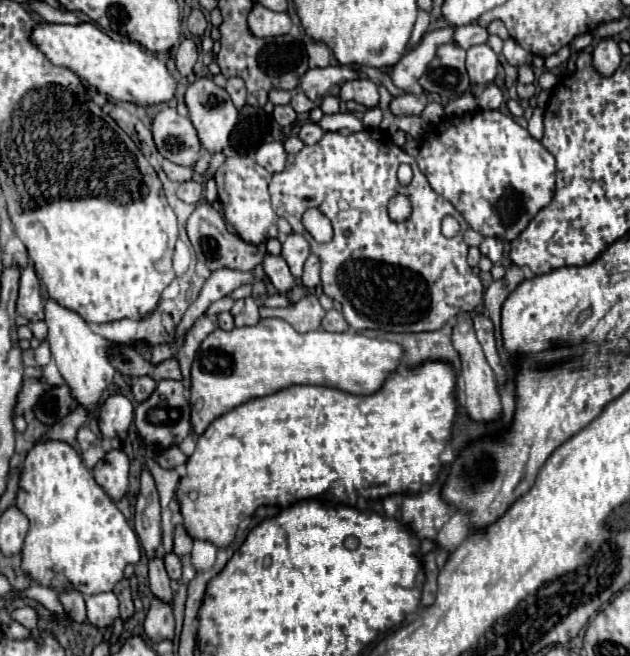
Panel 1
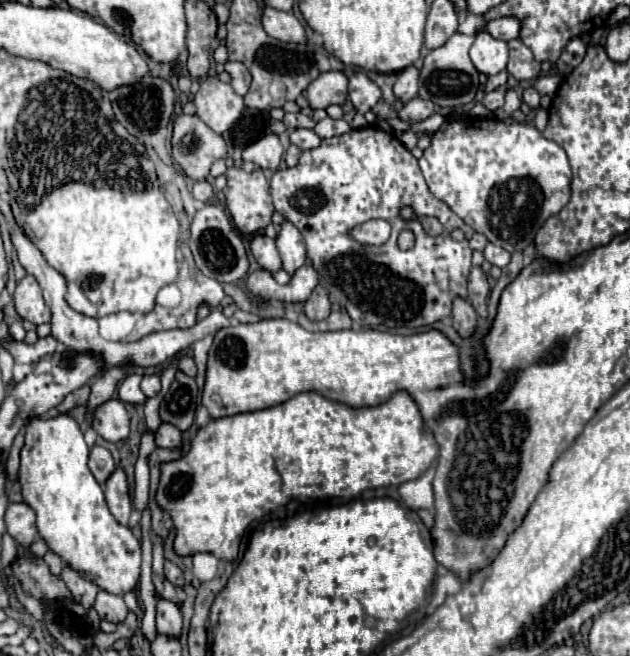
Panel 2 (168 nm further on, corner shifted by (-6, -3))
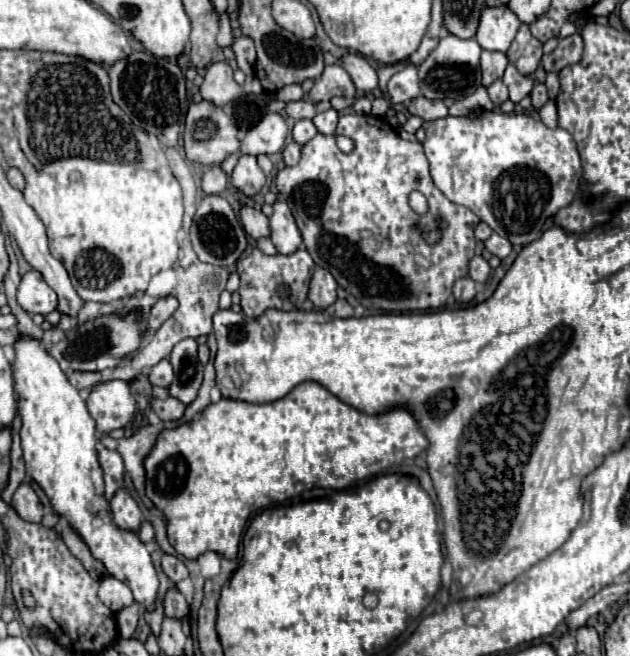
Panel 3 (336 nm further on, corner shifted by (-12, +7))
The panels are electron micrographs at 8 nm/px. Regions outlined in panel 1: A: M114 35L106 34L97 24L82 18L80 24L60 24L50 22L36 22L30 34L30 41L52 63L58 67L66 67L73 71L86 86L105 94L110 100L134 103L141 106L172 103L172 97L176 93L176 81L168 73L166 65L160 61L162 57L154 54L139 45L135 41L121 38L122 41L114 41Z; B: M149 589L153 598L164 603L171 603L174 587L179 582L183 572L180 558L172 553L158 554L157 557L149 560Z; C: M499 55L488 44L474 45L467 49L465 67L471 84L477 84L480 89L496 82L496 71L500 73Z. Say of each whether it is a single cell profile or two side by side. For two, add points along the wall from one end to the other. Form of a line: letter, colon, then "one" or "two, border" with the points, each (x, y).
A: one
B: two, border (162, 555), (165, 572), (172, 583)
C: one

